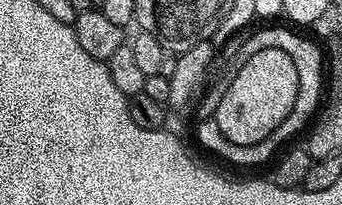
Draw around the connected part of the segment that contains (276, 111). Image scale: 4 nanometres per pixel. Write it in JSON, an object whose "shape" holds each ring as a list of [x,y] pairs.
{"shape":[[[281,50],[260,51],[238,72],[229,91],[222,96],[213,120],[229,143],[261,143],[266,136],[273,135],[289,111],[293,111],[298,90],[297,67],[293,67],[293,59],[289,59],[289,55]]]}

